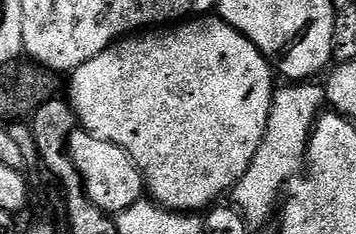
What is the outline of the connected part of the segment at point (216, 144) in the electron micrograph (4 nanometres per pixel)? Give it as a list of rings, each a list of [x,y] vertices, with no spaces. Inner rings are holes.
[[[201,16],[196,20],[182,21],[172,28],[161,28],[156,32],[146,33],[144,36],[129,36],[124,40],[118,40],[103,52],[99,52],[99,56],[87,60],[87,64],[72,71],[70,78],[73,79],[69,82],[67,101],[77,116],[80,129],[85,129],[86,135],[98,138],[100,142],[110,142],[126,150],[145,178],[148,197],[157,205],[178,212],[208,211],[214,204],[220,203],[224,199],[221,197],[224,194],[226,197],[236,186],[237,181],[245,175],[247,168],[259,152],[261,141],[265,139],[275,89],[275,83],[273,83],[275,71],[269,61],[259,53],[255,44],[251,44],[251,40],[247,40],[235,27],[227,25],[217,16]]]

